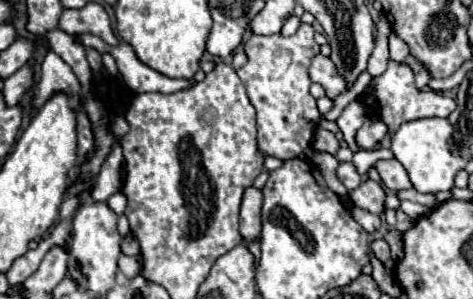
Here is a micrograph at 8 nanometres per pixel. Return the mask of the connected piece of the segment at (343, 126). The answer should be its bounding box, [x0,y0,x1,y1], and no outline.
[336,100,366,152]

